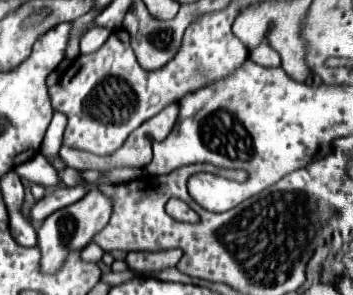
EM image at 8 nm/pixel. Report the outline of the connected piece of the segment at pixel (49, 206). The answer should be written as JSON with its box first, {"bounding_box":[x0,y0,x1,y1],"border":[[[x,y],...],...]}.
{"bounding_box":[31,186,91,228],"border":[[[59,186],[59,188],[53,188],[49,190],[41,200],[37,200],[31,208],[31,224],[35,228],[39,228],[39,224],[49,216],[53,214],[55,210],[67,206],[67,204],[73,204],[77,200],[83,198],[83,194],[89,190],[91,186],[75,186],[75,188],[67,188],[67,186]]]}

